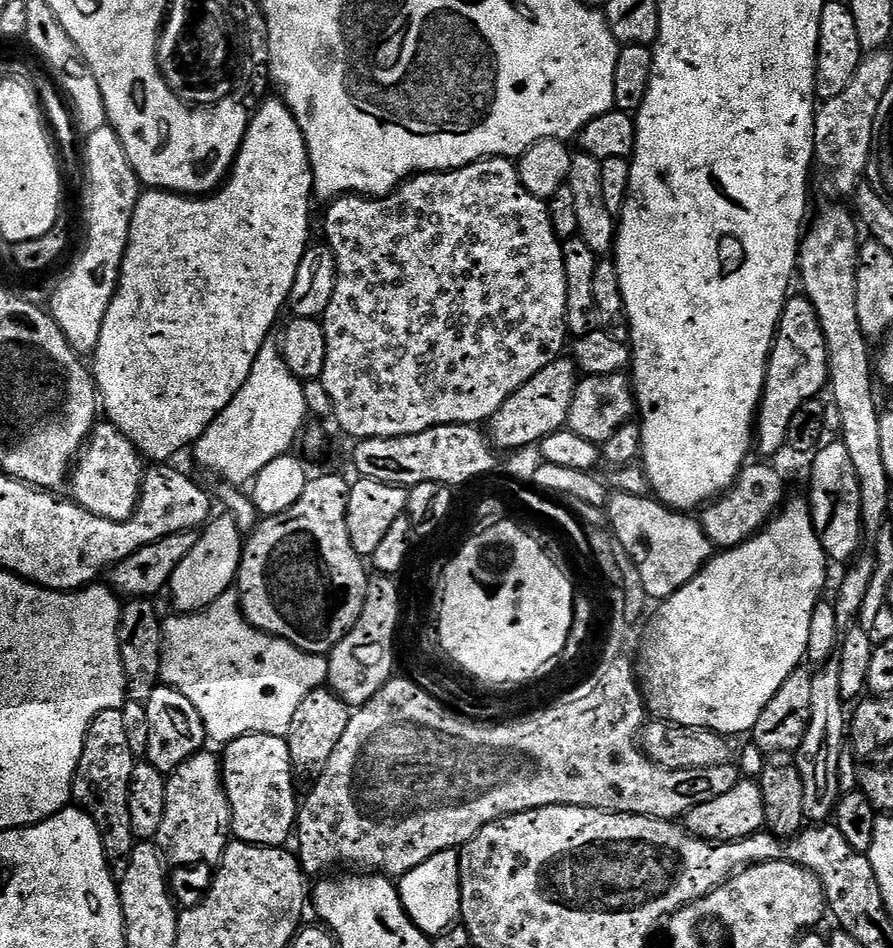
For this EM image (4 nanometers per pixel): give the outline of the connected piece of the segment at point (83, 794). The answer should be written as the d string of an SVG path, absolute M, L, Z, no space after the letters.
M120 709L102 710L102 714L93 718L88 727L82 758L72 780L72 800L87 816L94 818L94 826L98 826L108 859L108 869L116 878L126 874L128 859L138 843L130 826L130 774L134 774L137 762L137 757L133 756L126 743L126 729Z

